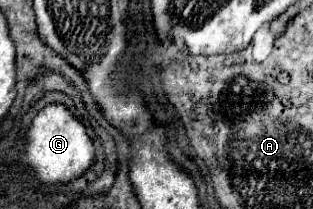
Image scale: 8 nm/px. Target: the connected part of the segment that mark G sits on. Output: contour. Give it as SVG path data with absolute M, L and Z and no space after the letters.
M50 104L44 110L40 110L32 120L32 126L28 128L28 136L30 142L26 146L26 154L18 162L32 168L40 182L48 184L70 182L82 176L92 166L94 160L92 140L88 138L84 124L62 104Z

